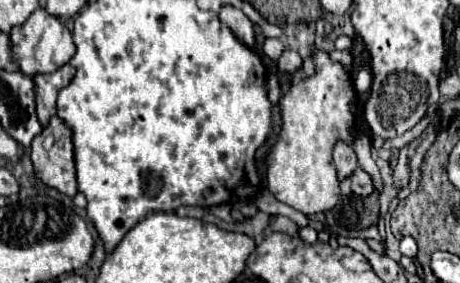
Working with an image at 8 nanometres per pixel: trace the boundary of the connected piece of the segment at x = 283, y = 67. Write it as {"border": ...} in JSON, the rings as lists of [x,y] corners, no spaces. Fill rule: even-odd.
{"border":[[[285,48],[283,54],[277,60],[277,66],[279,66],[281,72],[293,72],[293,70],[297,70],[301,66],[301,56],[295,50]]]}

